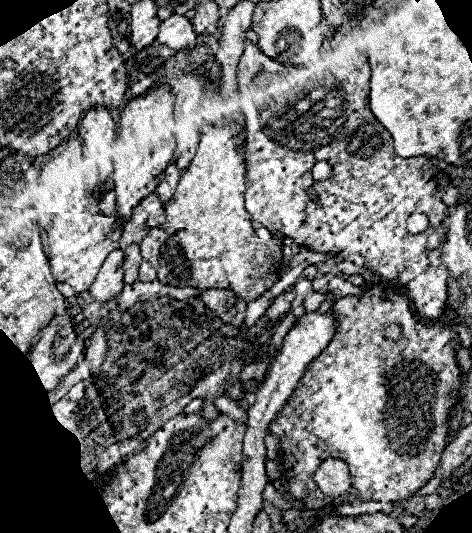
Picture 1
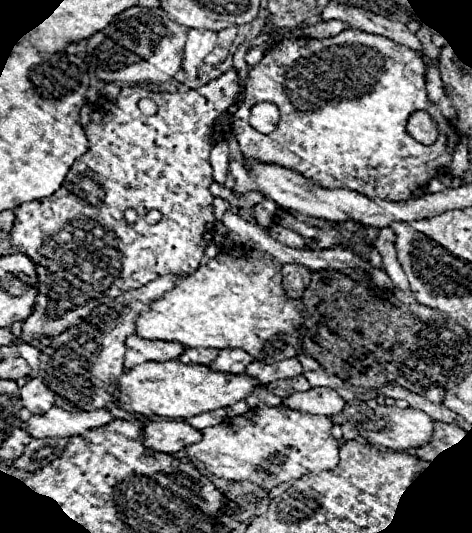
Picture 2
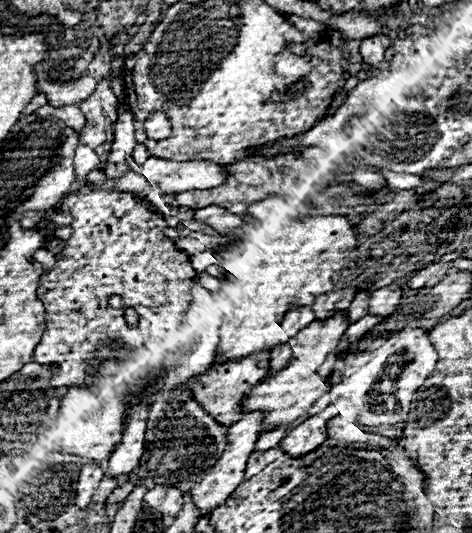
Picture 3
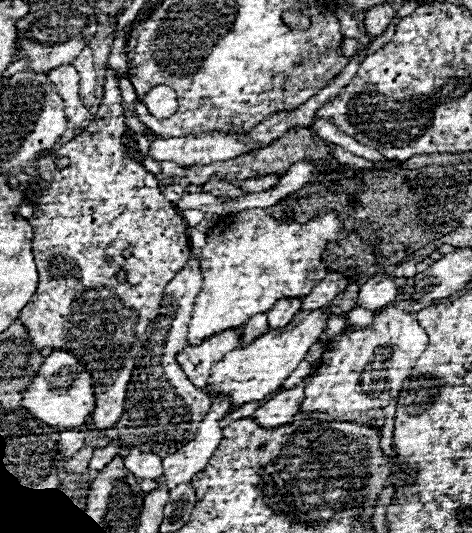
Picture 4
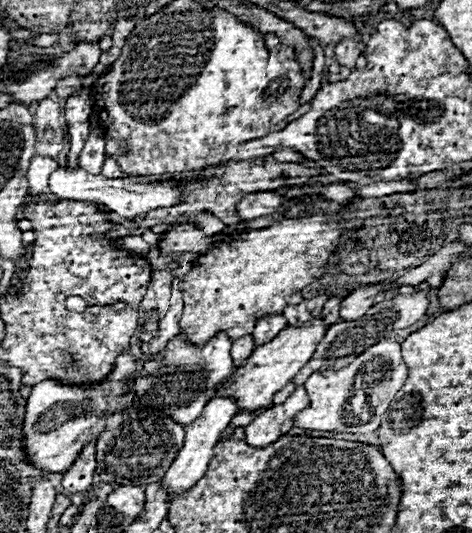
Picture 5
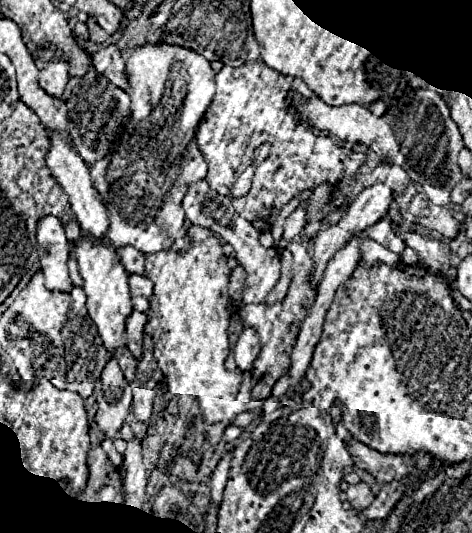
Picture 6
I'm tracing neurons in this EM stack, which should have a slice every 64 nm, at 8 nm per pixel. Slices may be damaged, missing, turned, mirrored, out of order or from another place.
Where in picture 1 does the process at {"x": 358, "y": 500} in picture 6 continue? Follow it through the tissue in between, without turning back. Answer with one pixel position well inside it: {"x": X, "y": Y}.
{"x": 260, "y": 531}

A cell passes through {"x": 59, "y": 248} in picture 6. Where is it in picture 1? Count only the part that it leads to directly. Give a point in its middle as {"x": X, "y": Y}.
{"x": 96, "y": 131}

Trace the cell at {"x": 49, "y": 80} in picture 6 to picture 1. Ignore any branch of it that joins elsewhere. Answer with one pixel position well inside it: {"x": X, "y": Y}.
{"x": 175, "y": 32}

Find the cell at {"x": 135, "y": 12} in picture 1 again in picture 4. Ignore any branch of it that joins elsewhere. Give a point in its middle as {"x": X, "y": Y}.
{"x": 179, "y": 468}

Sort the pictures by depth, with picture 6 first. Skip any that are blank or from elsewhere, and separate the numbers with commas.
6, 5, 3, 4, 2, 1

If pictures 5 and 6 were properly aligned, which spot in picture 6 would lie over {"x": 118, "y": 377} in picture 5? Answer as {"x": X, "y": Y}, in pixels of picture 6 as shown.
{"x": 180, "y": 148}

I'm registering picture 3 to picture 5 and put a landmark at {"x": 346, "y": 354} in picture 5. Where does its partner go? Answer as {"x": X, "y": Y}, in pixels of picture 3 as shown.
{"x": 374, "y": 344}

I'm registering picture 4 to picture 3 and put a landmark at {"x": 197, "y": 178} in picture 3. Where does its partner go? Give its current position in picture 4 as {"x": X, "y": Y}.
{"x": 200, "y": 153}

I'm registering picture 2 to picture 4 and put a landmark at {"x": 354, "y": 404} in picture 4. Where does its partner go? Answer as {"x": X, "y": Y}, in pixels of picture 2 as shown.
{"x": 240, "y": 476}

